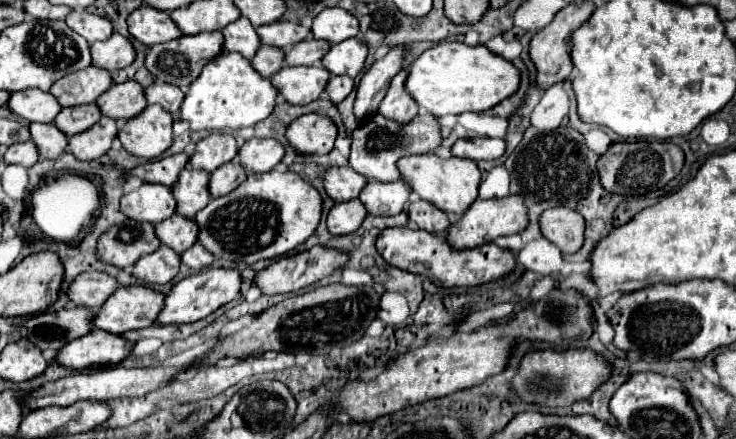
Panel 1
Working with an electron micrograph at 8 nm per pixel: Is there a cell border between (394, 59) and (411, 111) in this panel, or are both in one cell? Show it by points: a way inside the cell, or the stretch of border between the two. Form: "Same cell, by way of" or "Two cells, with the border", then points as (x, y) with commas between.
Two cells, with the border (377, 114), (378, 107), (380, 106), (382, 99), (384, 99), (387, 88), (390, 86), (392, 79), (401, 70), (403, 70)

